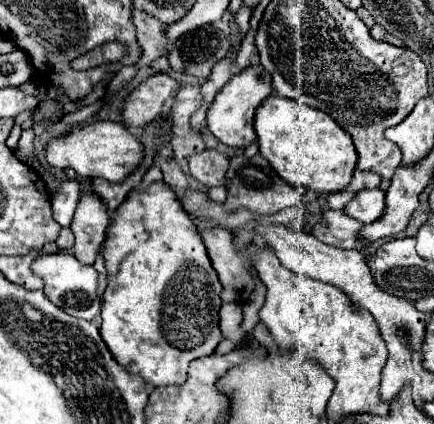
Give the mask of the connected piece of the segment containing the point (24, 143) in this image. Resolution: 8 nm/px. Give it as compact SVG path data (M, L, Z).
M32 128L22 130L22 138L20 138L20 142L18 142L18 152L16 152L16 156L18 156L20 160L24 160L26 156L30 156L30 154L34 152L32 138L34 138L34 130L32 130Z

